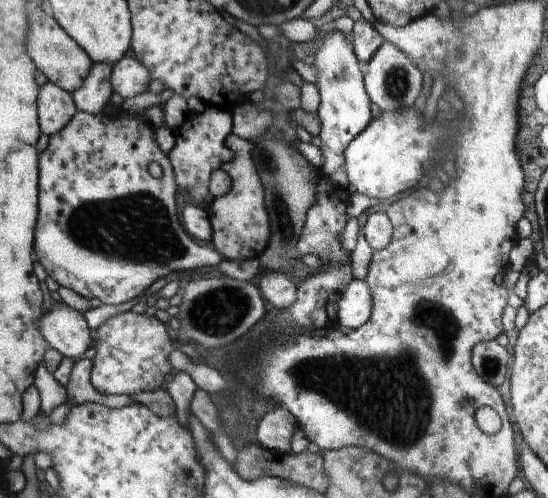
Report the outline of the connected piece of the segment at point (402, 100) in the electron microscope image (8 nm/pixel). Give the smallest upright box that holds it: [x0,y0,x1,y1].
[363,41,423,112]

